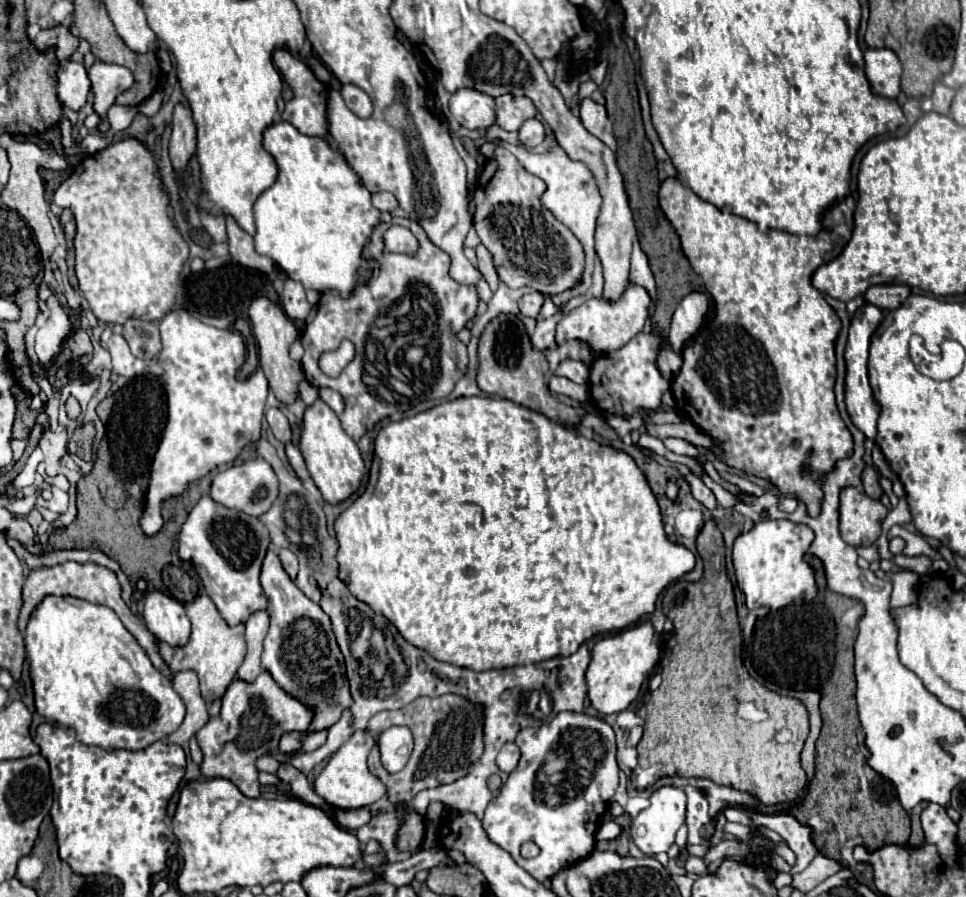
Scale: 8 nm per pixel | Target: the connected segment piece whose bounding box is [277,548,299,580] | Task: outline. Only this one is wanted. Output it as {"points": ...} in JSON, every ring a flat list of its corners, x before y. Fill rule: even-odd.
{"points":[[279,548,279,550,277,550,277,554,279,554,281,564,283,564,285,572,289,574,289,578,291,578,291,580,295,580,295,576,297,576,297,566,299,566,299,562,297,562,297,554,295,554,295,552,291,552,289,548]]}

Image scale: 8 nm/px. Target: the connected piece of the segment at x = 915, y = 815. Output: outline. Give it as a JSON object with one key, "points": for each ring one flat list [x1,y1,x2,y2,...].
{"points":[[921,802,911,810,911,838,909,838,911,846,919,846,923,842,923,830,921,830,921,824,919,824,919,814,923,812,923,808,927,804,929,802]]}

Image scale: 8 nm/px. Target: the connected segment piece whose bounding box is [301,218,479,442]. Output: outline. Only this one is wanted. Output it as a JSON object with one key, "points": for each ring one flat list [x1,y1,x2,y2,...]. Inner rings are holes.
{"points":[[393,218,389,224,387,224,387,222,381,222,381,224,373,230,369,242,363,246,363,258,365,258,365,260,377,260,377,262,379,262,379,274,377,274,375,278,369,278,367,284,353,288,353,292,351,292,351,296,349,296,347,300,341,298,341,296,339,296,337,292,333,292,333,290,323,292,323,294,321,294,321,300,319,300,319,304,317,304,317,308,319,308,319,310,317,310,317,316,315,316,313,322,309,322,309,324,305,326,303,336,301,336,301,344,303,344,303,348,305,348,305,356,303,356,303,360,301,360,301,366,303,366,305,378,307,378,309,384,315,386,315,388,327,388,327,386,329,386,329,388,337,390,337,392,343,396,343,400,345,400,345,412,343,412,339,418,341,418,343,430,345,430,355,442,357,442,367,430,371,430,381,418,387,418,387,416,389,416,393,410,397,410,399,406,415,406,417,402,425,402,425,400,433,400,433,398,445,398,445,396,453,390,455,382,457,382,459,378,465,376,465,372,467,372,467,364,469,364,469,358,467,358,467,346,461,344,461,340,459,340,455,334,459,334,459,330,465,328,467,322,475,318,477,304,479,304,479,292,477,292,477,286,475,286,475,284,473,284,473,286,461,286,459,282,453,282,453,278,449,278,449,266,451,266,451,258,449,258,449,254,445,254,439,246,433,246,433,242,429,242,425,230,421,230,421,226,419,226,417,222,413,222,413,220,409,220,409,218],[389,224,401,224,401,226,407,226,411,232,415,232,415,236,417,236,417,240,419,240,419,254,417,254,415,258,409,258,409,256,385,256,385,252,381,250,381,236,383,236,383,232,385,232,385,228,387,228],[343,338,347,338,347,340,351,340,351,342,355,344,355,358,345,366,345,370,343,370,337,378,329,378,327,374,321,372,321,368,319,368,319,364,317,364,317,362,319,362,319,356,321,356,323,352,327,352,327,350,335,350,335,348,341,344],[409,346,425,346,425,348,427,348,427,356,423,358,421,364,407,364,407,362,405,362,405,352,407,352]]}

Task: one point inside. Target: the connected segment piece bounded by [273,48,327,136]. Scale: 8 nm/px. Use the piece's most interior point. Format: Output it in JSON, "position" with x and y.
{"position":[306,110]}

